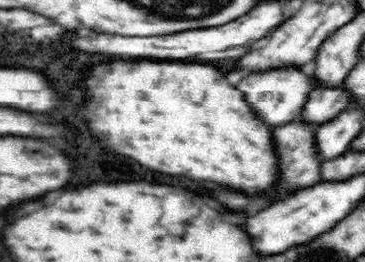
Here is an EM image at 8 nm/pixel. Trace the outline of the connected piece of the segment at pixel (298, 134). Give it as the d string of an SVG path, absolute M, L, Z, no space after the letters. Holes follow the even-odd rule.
M293 120L281 126L272 127L272 143L274 144L275 154L277 154L277 162L279 162L279 180L275 192L283 194L283 192L293 192L299 188L307 188L313 186L320 180L320 160L316 153L316 144L314 143L314 132L317 128L315 124L305 123L299 120ZM317 178L317 180L313 180Z

